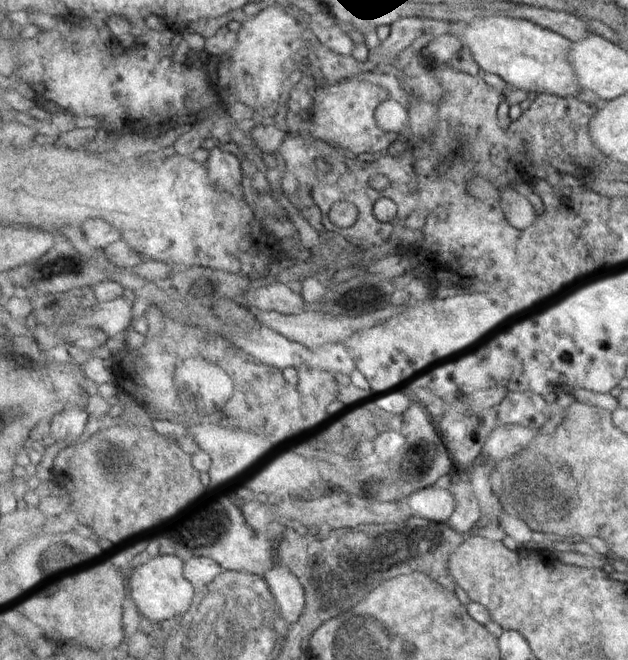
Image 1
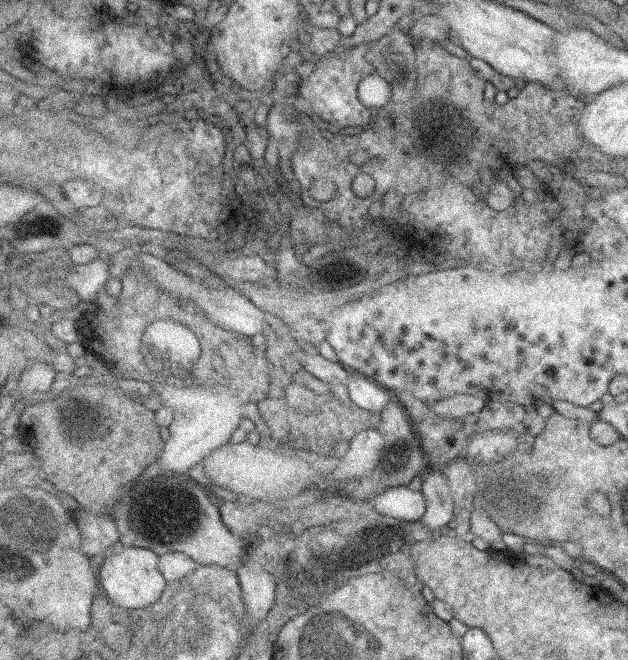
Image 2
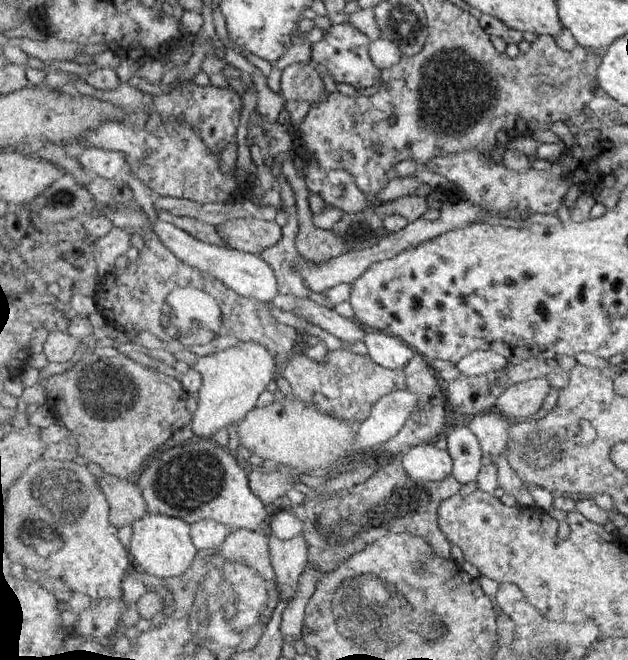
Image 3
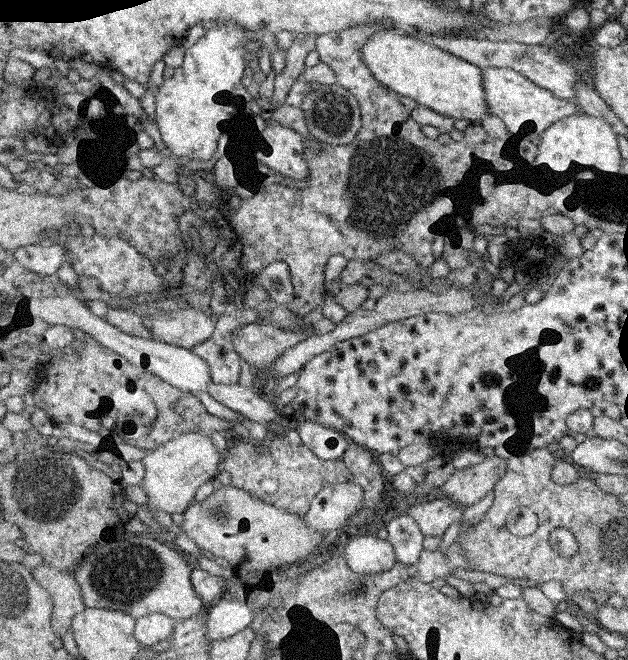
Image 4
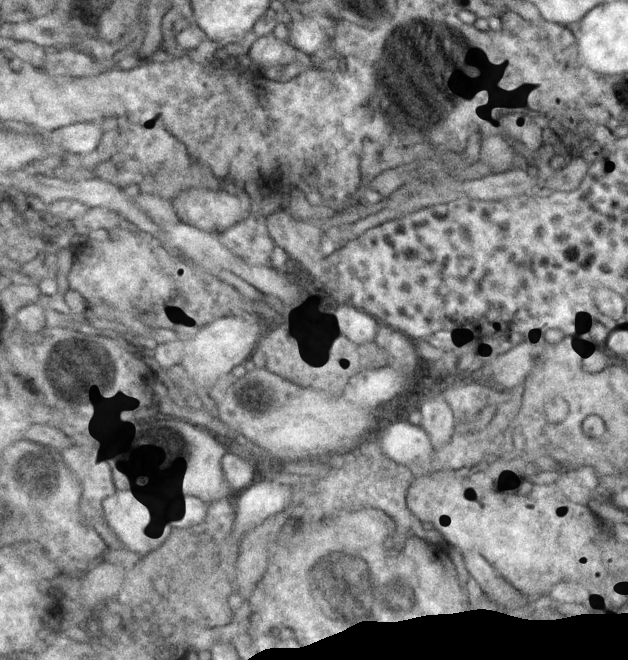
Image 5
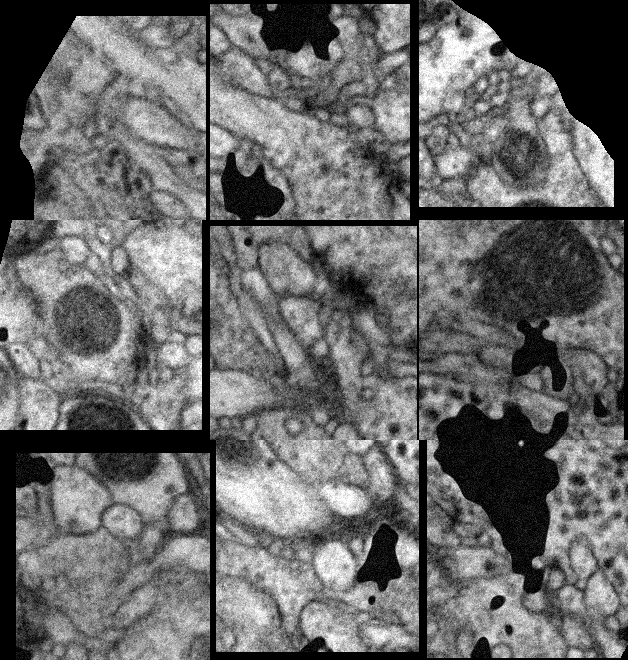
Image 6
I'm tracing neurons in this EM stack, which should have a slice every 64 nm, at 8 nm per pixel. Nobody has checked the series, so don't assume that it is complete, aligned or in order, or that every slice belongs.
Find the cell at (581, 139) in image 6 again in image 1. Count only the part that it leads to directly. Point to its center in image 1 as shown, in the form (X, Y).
(532, 58)

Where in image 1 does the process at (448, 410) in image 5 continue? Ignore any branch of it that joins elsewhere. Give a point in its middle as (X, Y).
(469, 514)

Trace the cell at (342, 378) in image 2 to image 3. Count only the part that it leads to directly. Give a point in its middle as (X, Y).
(345, 329)

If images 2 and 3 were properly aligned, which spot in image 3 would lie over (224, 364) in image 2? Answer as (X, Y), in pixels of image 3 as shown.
(246, 330)

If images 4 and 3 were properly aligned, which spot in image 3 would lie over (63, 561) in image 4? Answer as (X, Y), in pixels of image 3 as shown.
(123, 464)

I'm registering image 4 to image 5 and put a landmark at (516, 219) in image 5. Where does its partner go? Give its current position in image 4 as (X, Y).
(483, 332)

